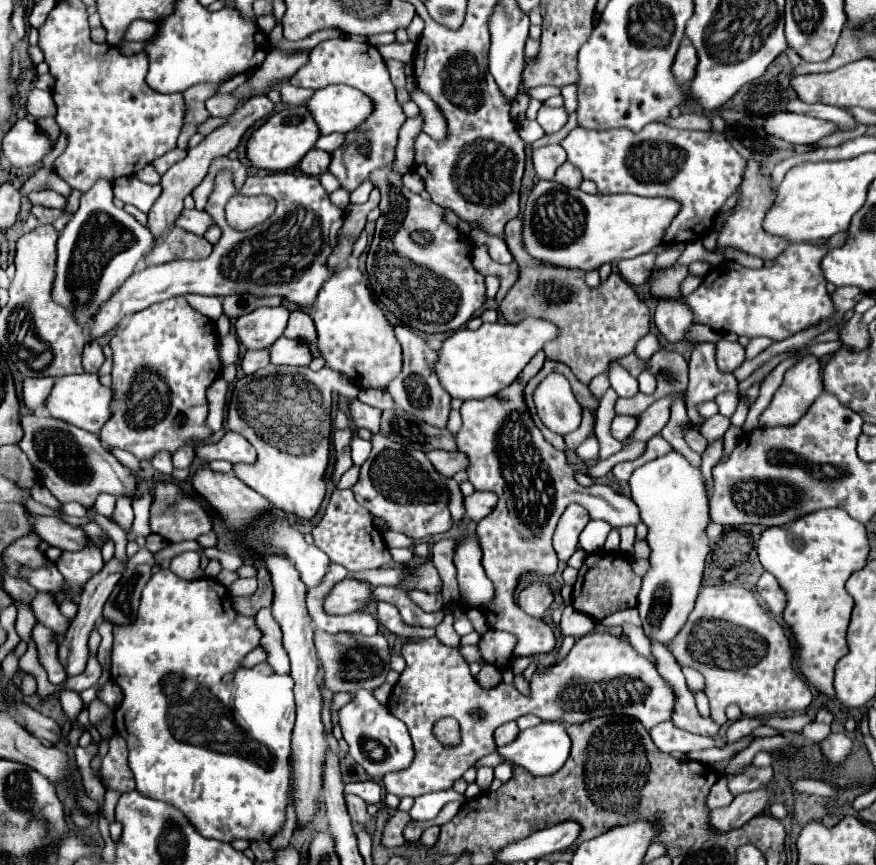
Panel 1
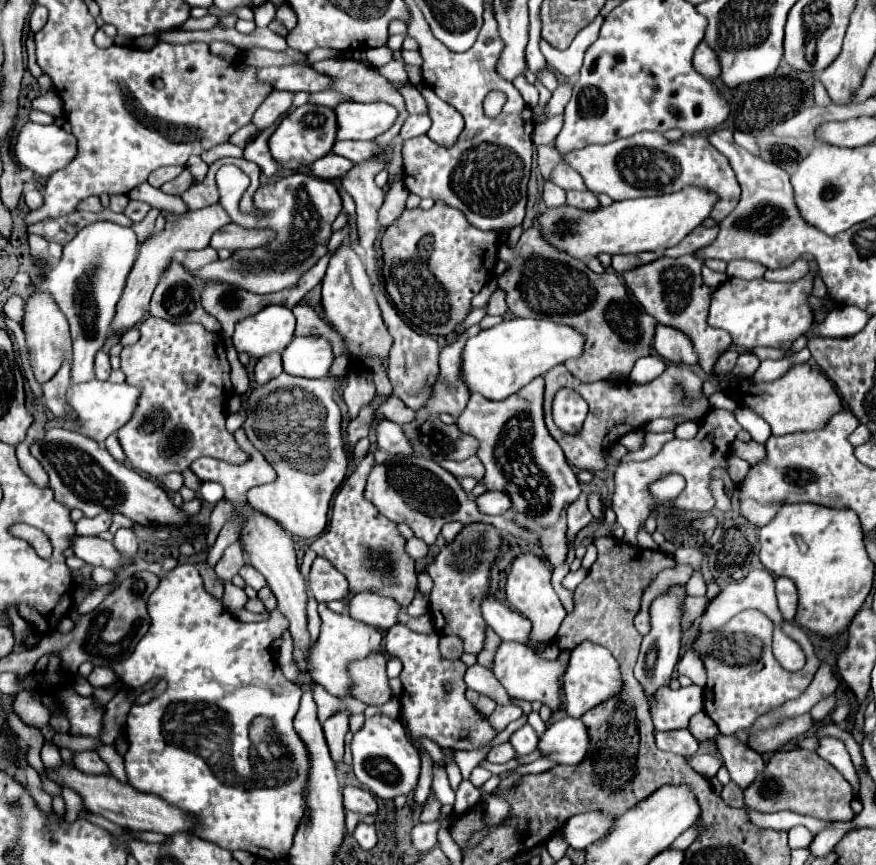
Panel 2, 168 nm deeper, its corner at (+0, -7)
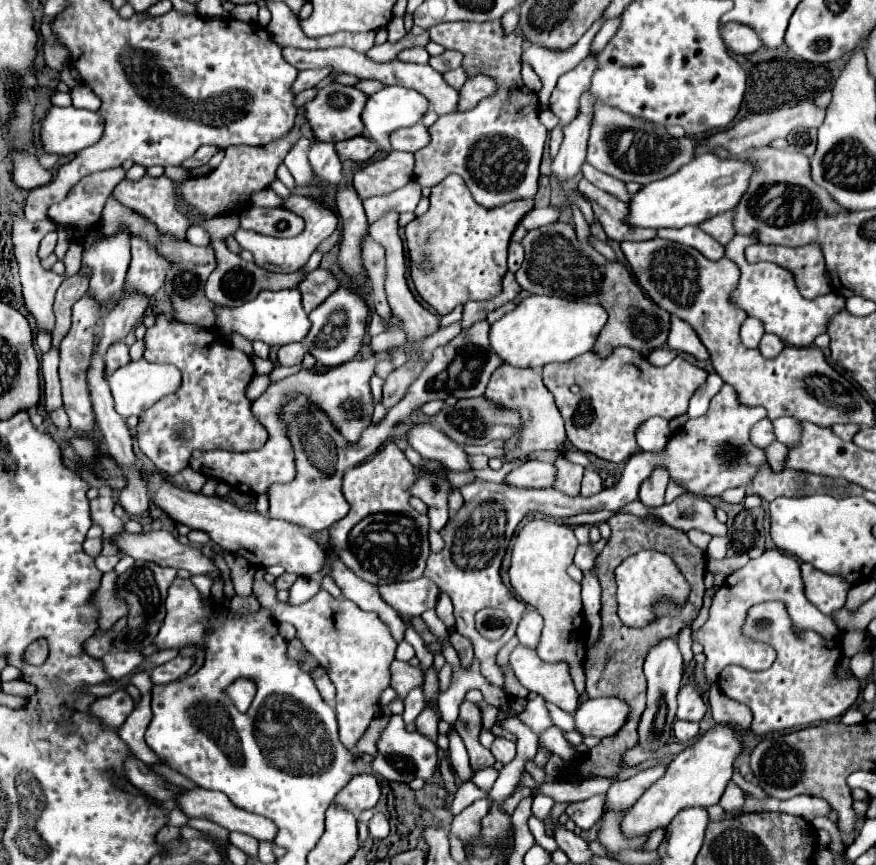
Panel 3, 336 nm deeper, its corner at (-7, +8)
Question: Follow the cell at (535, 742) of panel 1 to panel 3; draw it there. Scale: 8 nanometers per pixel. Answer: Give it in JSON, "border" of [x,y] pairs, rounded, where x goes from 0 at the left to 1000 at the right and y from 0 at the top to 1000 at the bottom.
{"border":[[[680,807],[667,809],[655,823],[658,844],[664,851],[692,853],[703,849],[712,839],[717,828],[717,816],[703,807]]]}

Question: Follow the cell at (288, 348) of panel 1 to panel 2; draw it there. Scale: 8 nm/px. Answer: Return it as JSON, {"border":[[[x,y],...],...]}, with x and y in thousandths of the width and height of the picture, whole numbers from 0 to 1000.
{"border":[[[362,387],[337,390],[321,410],[323,424],[330,434],[353,438],[366,438],[376,434],[376,427],[382,415],[376,392],[366,392]]]}

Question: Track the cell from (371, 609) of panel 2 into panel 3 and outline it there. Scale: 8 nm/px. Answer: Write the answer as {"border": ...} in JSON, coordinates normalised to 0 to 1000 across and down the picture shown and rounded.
{"border":[[[482,666],[470,673],[450,673],[432,677],[436,694],[447,701],[457,712],[479,712],[484,705],[495,703],[500,691],[498,675]]]}

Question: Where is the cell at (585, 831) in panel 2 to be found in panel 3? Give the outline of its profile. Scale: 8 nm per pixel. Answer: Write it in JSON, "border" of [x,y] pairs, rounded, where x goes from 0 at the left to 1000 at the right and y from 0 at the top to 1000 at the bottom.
{"border":[[[744,886],[717,902],[703,902],[694,916],[692,916],[692,927],[689,927],[689,939],[710,939],[717,936],[731,920],[737,916],[747,902],[751,902],[760,892],[760,886]]]}

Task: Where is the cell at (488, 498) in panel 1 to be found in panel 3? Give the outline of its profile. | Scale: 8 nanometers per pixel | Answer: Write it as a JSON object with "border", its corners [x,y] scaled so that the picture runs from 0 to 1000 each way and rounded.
{"border":[[[603,532],[596,539],[587,541],[575,560],[580,562],[591,562],[591,564],[626,564],[632,555],[632,541],[630,536],[614,534],[614,532]]]}

